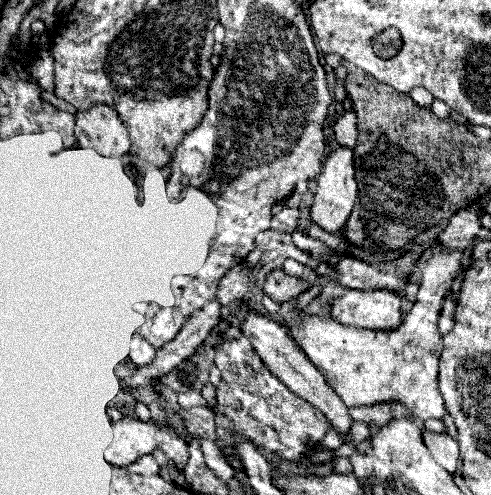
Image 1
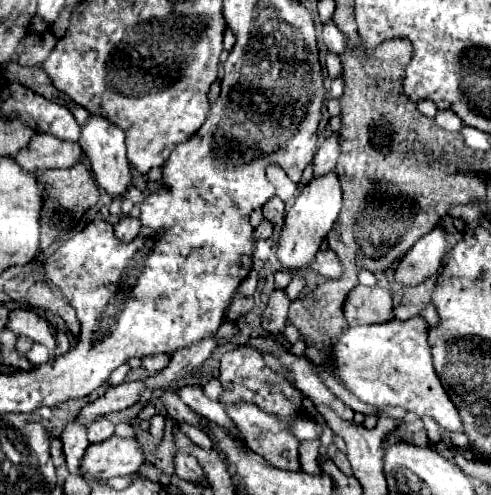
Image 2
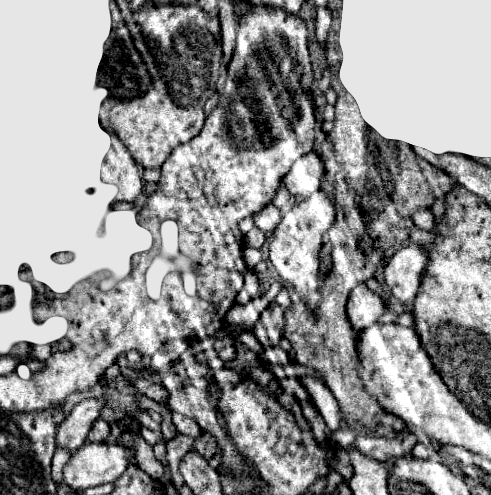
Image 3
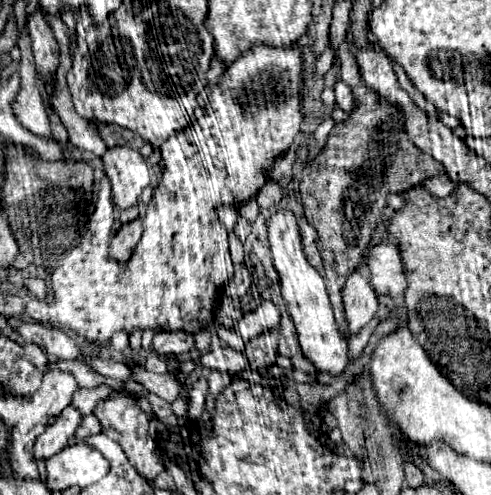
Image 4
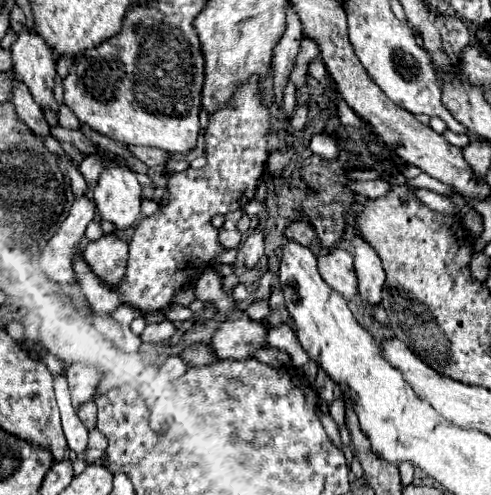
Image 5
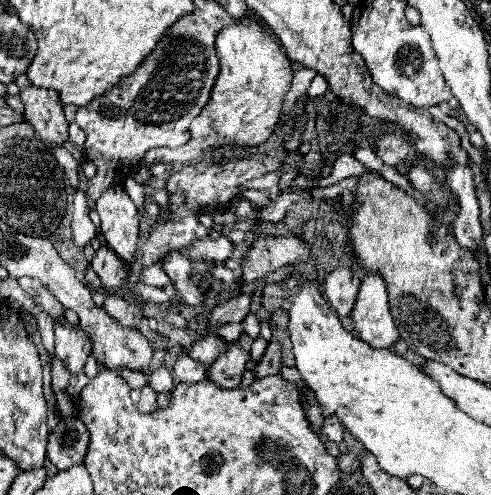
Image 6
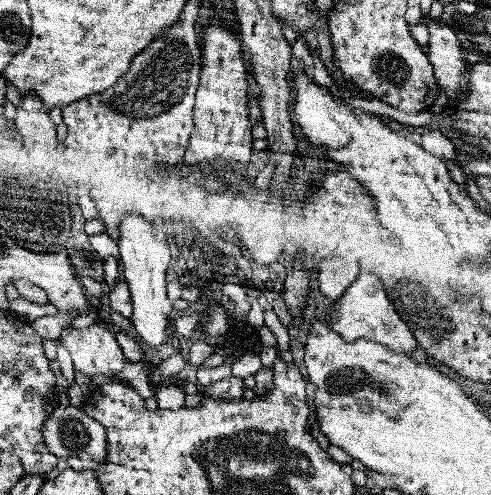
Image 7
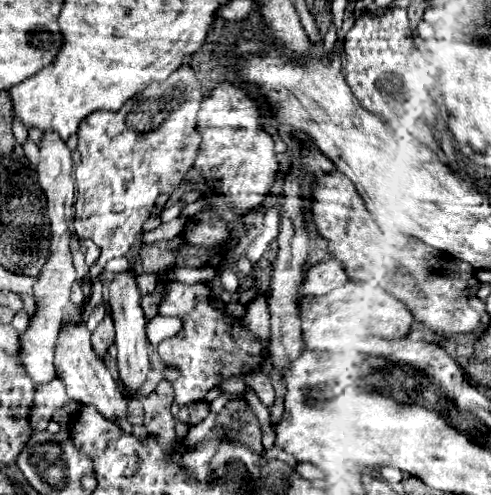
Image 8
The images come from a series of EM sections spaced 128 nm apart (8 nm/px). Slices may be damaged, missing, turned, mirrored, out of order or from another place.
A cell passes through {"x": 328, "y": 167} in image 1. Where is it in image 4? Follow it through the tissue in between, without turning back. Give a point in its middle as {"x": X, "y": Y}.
{"x": 305, "y": 292}

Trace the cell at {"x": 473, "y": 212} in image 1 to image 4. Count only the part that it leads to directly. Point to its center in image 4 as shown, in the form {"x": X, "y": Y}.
{"x": 388, "y": 276}

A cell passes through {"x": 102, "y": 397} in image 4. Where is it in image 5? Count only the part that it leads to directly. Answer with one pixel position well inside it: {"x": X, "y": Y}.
{"x": 89, "y": 415}

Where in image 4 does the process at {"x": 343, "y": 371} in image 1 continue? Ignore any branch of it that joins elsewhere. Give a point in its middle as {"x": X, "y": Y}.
{"x": 407, "y": 386}

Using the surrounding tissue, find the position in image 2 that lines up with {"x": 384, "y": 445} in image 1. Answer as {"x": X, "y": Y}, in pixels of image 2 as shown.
{"x": 383, "y": 435}

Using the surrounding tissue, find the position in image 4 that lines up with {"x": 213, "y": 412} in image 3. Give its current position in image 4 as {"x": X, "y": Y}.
{"x": 212, "y": 414}

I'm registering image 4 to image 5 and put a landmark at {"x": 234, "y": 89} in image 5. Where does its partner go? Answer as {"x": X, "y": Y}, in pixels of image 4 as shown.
{"x": 241, "y": 81}

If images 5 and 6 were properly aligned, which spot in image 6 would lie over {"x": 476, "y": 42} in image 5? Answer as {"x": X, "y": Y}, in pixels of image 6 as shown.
{"x": 488, "y": 19}

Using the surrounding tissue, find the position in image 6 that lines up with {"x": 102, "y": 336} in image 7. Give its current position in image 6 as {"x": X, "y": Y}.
{"x": 87, "y": 320}

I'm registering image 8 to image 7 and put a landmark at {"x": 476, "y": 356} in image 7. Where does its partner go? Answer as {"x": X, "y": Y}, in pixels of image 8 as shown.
{"x": 467, "y": 321}

